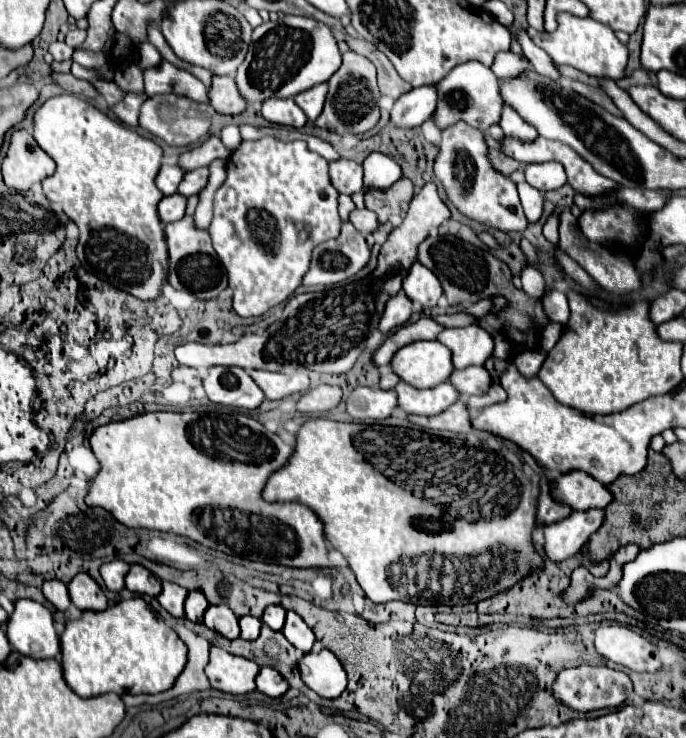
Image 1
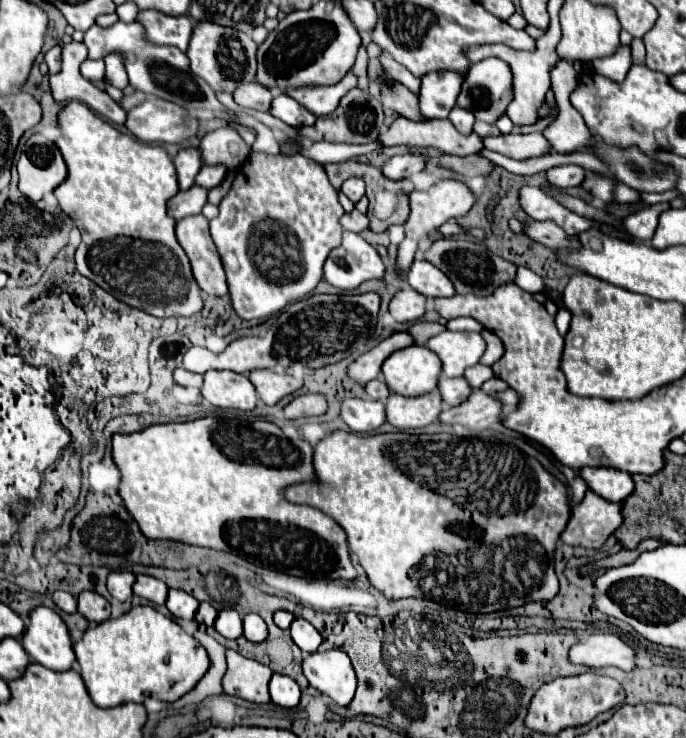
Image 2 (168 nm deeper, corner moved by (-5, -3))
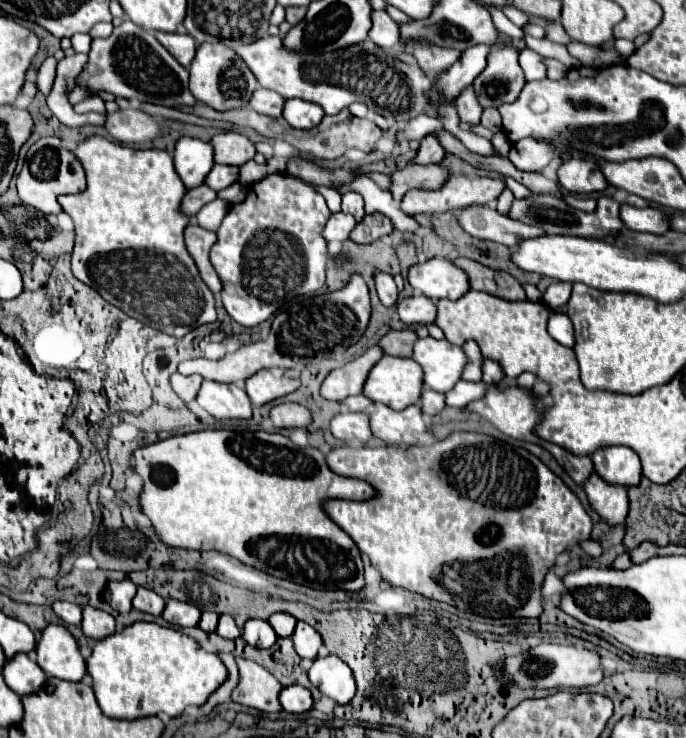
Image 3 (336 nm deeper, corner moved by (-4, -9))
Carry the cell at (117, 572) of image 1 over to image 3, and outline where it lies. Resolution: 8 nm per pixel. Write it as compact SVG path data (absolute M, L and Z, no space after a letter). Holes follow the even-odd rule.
M129 579L111 581L105 589L105 601L119 613L127 613L131 609L133 597L135 597L135 583L131 583Z

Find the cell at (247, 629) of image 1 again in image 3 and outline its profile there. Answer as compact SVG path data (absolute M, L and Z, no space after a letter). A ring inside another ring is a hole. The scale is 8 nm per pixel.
M261 619L247 621L245 627L243 627L241 637L251 647L259 647L259 649L269 649L277 641L277 633L273 631L273 627L267 621L261 621Z

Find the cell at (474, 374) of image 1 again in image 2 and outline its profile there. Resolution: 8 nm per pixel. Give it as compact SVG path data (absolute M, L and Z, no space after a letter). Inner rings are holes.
M440 377L438 381L438 391L442 397L442 403L448 407L460 405L468 395L470 395L470 385L466 383L464 377L458 379L448 379L448 377Z

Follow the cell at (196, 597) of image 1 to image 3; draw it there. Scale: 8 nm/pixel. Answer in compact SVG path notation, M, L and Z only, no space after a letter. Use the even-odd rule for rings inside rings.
M203 613L201 615L201 619L199 619L199 627L203 629L203 631L207 631L207 633L213 633L215 631L215 627L217 627L217 613Z

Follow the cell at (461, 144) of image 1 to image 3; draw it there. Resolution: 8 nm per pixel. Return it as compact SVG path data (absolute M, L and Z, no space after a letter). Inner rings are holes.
M467 87L465 91L461 91L461 95L455 101L455 107L457 107L457 115L459 115L461 123L469 123L469 125L479 123L483 109L477 103L477 97L473 95L473 87Z

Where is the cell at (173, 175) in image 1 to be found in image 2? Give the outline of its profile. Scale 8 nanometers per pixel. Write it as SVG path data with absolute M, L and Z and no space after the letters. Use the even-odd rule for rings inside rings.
M188 147L188 149L182 149L176 157L174 157L174 165L176 165L176 171L178 171L178 183L180 183L180 189L186 191L194 185L194 177L198 175L200 167L204 165L202 157L200 157L200 149L194 149L194 147Z

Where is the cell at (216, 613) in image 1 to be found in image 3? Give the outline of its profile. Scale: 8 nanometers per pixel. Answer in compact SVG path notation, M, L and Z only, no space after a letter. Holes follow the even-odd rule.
M221 615L221 617L219 617L217 635L223 637L223 639L237 639L237 637L241 635L241 633L239 633L239 627L235 625L235 621L233 621L231 615Z

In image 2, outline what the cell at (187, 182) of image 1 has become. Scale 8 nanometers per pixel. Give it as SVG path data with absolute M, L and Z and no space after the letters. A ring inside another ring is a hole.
M204 165L200 169L200 173L196 175L196 185L212 189L212 187L222 183L224 175L226 175L226 167L224 165Z

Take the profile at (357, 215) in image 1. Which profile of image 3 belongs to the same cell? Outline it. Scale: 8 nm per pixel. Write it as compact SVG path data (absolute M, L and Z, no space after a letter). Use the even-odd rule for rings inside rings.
M333 213L331 219L325 225L325 233L323 237L327 241L345 241L349 237L349 233L355 229L357 221L353 215L347 213Z

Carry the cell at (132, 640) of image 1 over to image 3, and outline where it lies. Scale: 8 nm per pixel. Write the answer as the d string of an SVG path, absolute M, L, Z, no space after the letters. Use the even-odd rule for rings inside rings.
M145 621L99 639L85 663L101 711L121 719L149 717L161 711L177 717L185 707L205 703L205 697L227 679L227 669L215 653L205 651L195 639L173 627Z

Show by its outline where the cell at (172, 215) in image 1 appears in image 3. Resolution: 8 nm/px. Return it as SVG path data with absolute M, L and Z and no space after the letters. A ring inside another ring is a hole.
M199 185L199 187L193 187L193 189L189 189L187 193L185 193L185 197L183 197L183 201L181 201L181 211L189 217L195 217L197 213L199 213L199 209L205 205L205 203L209 203L209 201L213 201L217 197L217 193L213 191L213 189L209 189L209 187L205 187L205 185Z

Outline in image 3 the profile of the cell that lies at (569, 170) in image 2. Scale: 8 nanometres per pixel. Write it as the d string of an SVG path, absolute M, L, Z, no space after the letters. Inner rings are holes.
M573 157L565 161L557 171L557 179L561 187L569 193L593 193L593 191L603 191L607 187L599 167L589 159Z

